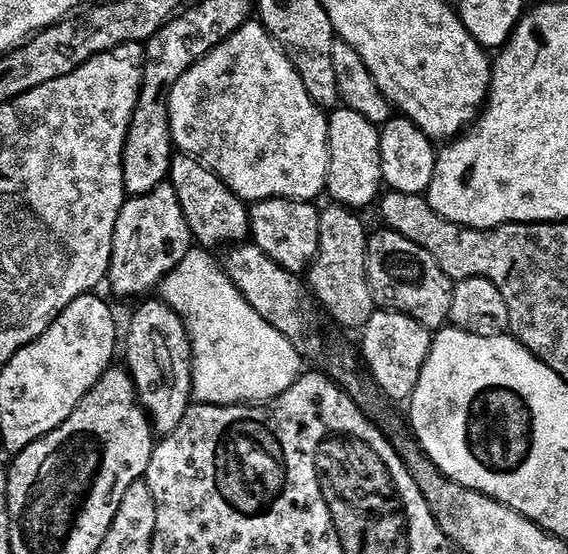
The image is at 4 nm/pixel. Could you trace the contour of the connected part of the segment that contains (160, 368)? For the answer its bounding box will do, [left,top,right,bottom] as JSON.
[125,300,194,435]

